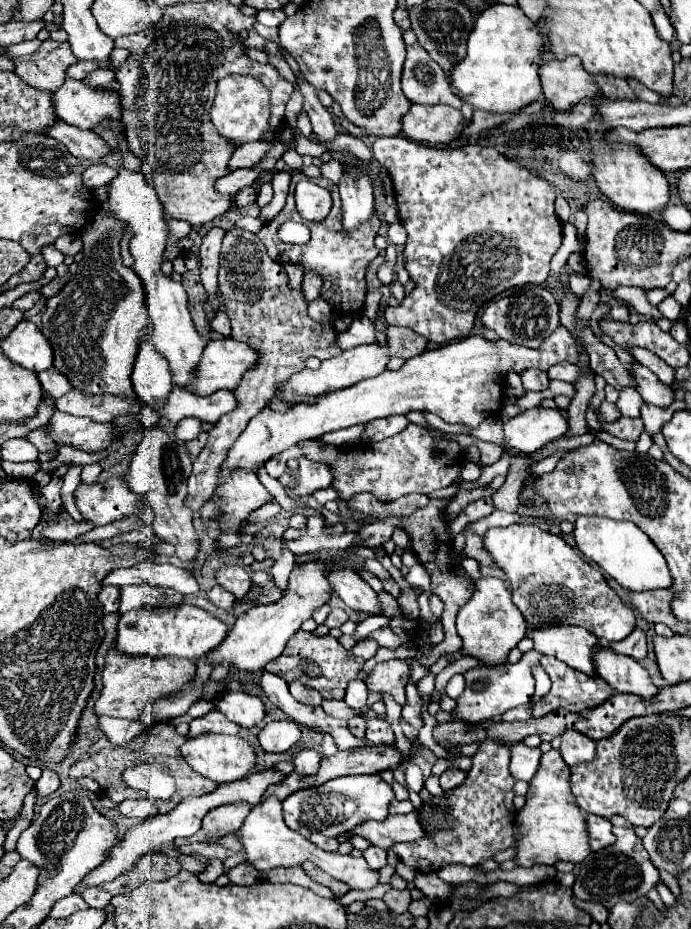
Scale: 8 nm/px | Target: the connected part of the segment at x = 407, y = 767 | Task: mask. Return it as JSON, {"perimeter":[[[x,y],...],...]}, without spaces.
{"perimeter":[[[412,758],[404,759],[400,765],[405,770],[406,784],[408,789],[419,793],[424,788],[425,778],[420,767],[414,763]]]}

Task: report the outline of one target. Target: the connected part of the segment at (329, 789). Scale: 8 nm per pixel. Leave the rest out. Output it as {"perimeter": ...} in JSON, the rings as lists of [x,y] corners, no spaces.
{"perimeter":[[[380,774],[344,776],[344,780],[328,780],[320,788],[306,788],[288,796],[288,800],[284,800],[284,820],[292,830],[300,830],[306,838],[314,832],[336,838],[350,832],[364,820],[384,820],[392,798],[392,786],[388,786]]]}

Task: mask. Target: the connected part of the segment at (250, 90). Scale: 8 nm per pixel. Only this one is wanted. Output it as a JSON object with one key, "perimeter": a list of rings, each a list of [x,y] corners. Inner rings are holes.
{"perimeter":[[[230,74],[218,82],[216,98],[210,108],[210,120],[220,136],[236,146],[258,142],[270,130],[270,92],[254,76]]]}

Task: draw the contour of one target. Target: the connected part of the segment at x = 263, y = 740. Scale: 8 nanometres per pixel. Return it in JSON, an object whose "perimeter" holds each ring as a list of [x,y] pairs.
{"perimeter":[[[288,720],[270,722],[260,730],[258,740],[264,752],[270,752],[270,754],[286,752],[300,740],[300,728]]]}

